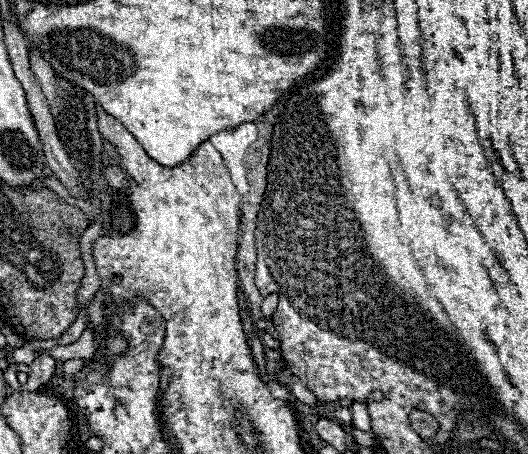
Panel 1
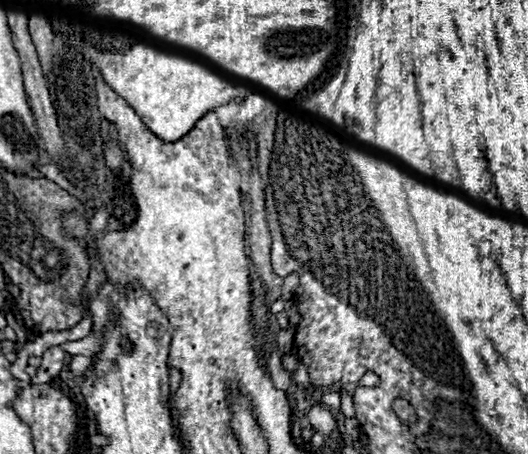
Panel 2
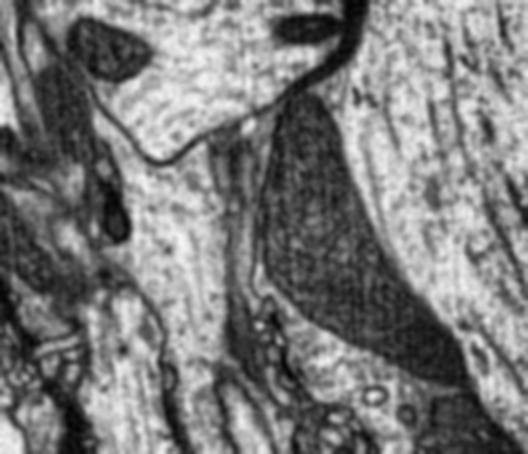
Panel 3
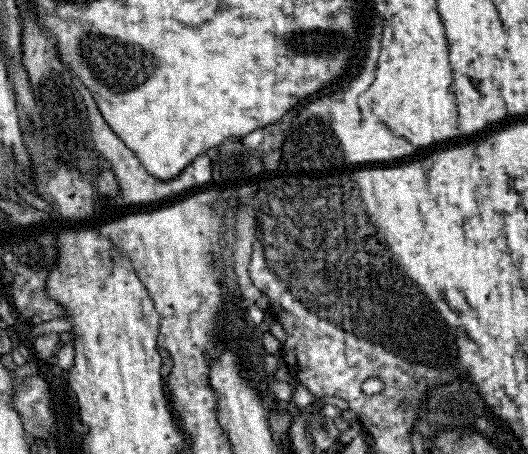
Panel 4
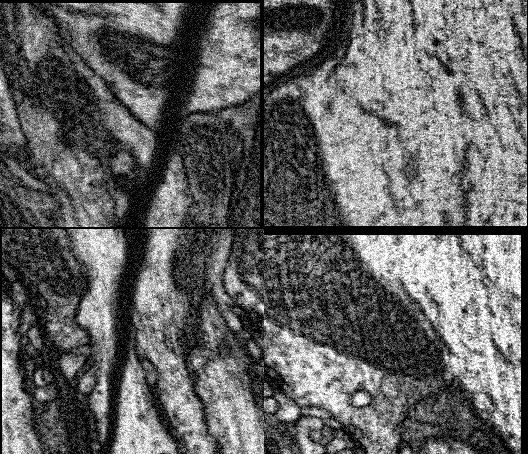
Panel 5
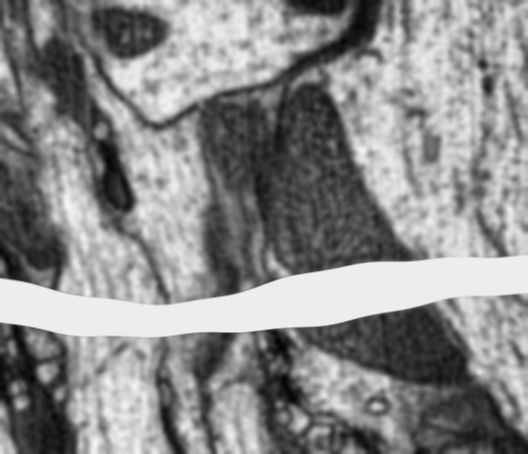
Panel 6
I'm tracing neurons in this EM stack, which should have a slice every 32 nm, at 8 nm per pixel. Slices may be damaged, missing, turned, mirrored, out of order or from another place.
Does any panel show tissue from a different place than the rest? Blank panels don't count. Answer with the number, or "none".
none

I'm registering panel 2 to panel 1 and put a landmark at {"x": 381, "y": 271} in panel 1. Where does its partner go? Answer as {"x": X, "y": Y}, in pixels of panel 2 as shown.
{"x": 395, "y": 250}

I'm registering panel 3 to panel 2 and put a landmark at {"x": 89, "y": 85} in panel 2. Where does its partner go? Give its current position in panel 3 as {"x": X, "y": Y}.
{"x": 84, "y": 106}

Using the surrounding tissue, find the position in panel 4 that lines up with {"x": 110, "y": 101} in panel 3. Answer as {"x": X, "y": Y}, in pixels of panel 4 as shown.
{"x": 114, "y": 116}

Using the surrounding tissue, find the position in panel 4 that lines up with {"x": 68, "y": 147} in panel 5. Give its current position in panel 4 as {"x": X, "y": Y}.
{"x": 63, "y": 162}

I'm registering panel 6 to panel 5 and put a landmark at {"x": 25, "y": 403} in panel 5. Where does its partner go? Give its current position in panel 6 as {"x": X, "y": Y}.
{"x": 3, "y": 410}

